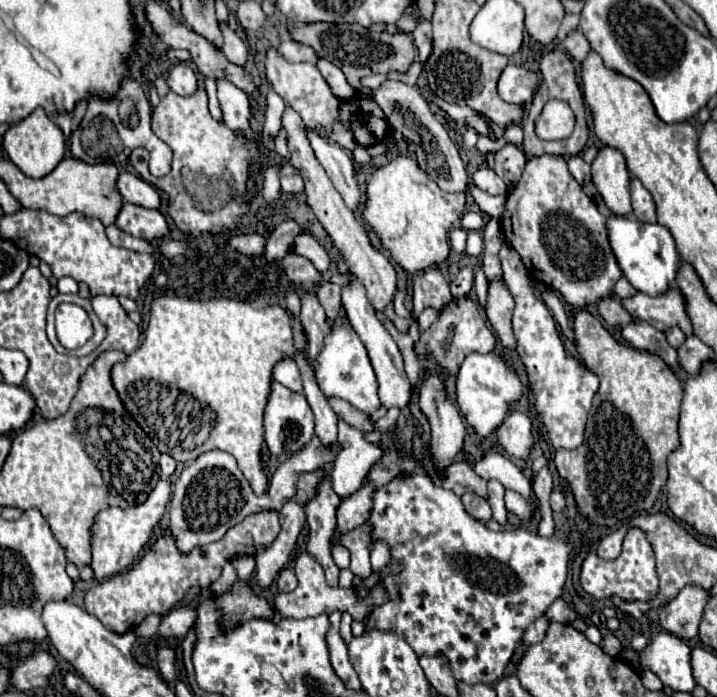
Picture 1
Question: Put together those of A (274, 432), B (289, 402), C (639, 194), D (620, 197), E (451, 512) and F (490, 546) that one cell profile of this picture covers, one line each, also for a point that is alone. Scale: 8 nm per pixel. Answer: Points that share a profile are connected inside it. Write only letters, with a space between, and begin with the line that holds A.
A B
C
D
E F

